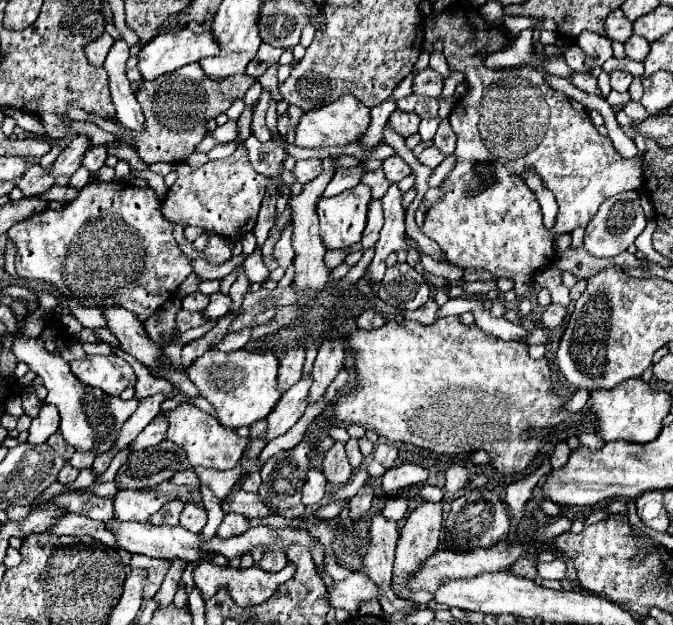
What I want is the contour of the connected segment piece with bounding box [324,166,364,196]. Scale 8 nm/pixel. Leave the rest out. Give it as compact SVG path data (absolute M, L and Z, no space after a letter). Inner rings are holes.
M360 166L356 168L338 168L334 178L330 180L328 188L324 190L324 196L336 196L348 188L354 188L356 184L360 184L360 176L364 174L364 170Z

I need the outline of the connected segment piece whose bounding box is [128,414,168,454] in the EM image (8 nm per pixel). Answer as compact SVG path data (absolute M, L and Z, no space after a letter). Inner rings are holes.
M158 414L140 434L138 434L138 438L134 440L134 442L130 442L130 454L132 452L140 452L140 450L144 450L144 448L148 448L148 446L156 446L156 444L160 444L162 440L164 440L164 430L166 430L166 420L164 420L164 414Z

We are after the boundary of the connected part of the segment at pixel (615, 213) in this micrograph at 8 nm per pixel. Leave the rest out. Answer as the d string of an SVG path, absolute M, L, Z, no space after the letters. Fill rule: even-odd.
M622 192L618 196L612 196L610 200L606 200L600 206L598 214L586 226L584 250L596 258L612 258L624 250L628 250L634 244L634 240L642 234L644 228L646 228L646 216L640 206L638 192Z

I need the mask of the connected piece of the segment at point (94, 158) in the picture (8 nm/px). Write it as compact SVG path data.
M92 146L86 154L84 154L84 158L82 158L82 166L86 168L86 170L90 170L90 172L96 172L96 170L100 170L102 166L104 166L104 160L106 160L106 148L104 146Z

